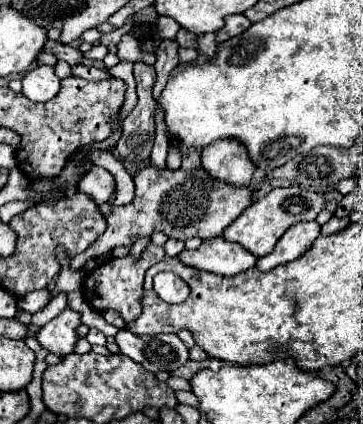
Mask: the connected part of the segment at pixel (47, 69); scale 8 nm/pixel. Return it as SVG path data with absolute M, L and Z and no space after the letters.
M35 66L23 76L23 94L33 102L47 102L59 92L59 78L51 66Z

